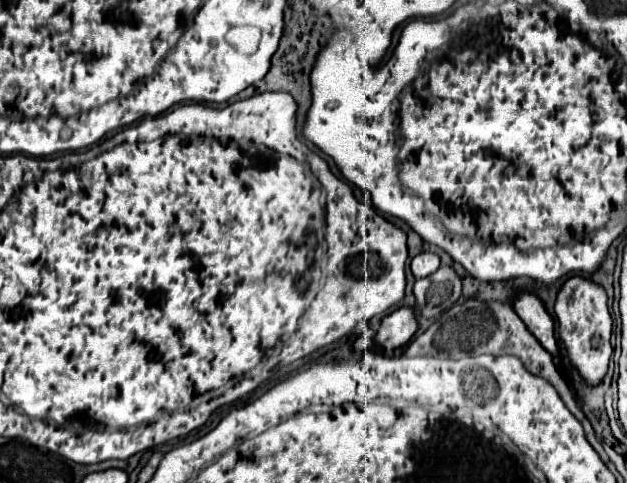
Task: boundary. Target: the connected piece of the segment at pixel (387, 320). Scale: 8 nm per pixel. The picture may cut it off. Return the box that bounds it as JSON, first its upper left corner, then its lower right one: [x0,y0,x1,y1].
[375,307,417,353]

